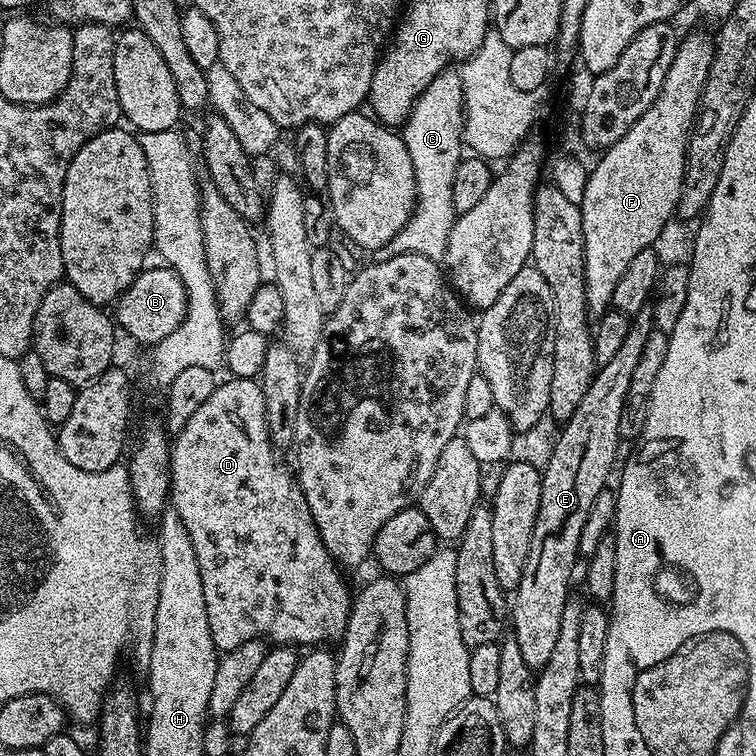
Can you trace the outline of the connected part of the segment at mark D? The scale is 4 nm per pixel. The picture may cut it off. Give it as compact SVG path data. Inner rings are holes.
M237 380L217 383L214 394L190 414L190 422L175 433L174 443L170 448L172 454L172 491L170 504L182 518L182 526L190 533L190 542L194 542L194 554L198 554L198 570L202 570L202 590L206 594L206 618L210 622L210 634L214 638L217 649L221 653L234 650L251 639L261 639L276 646L320 646L323 640L343 641L344 628L348 624L350 592L344 581L345 573L341 571L335 560L329 556L326 546L320 537L318 526L310 514L310 506L306 506L306 498L300 489L300 481L296 479L293 469L279 460L277 449L272 446L272 439L266 426L266 402L262 398L262 390L256 380Z

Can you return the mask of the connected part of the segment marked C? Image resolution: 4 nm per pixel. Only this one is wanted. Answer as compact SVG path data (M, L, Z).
M456 66L442 69L426 86L426 90L422 90L402 125L404 145L406 150L410 150L410 162L414 162L416 205L406 226L402 226L402 230L398 230L398 234L394 234L386 246L375 249L375 262L386 262L398 254L422 254L440 262L448 255L450 230L456 225L458 215L454 210L454 170L458 170L466 148L460 71Z

